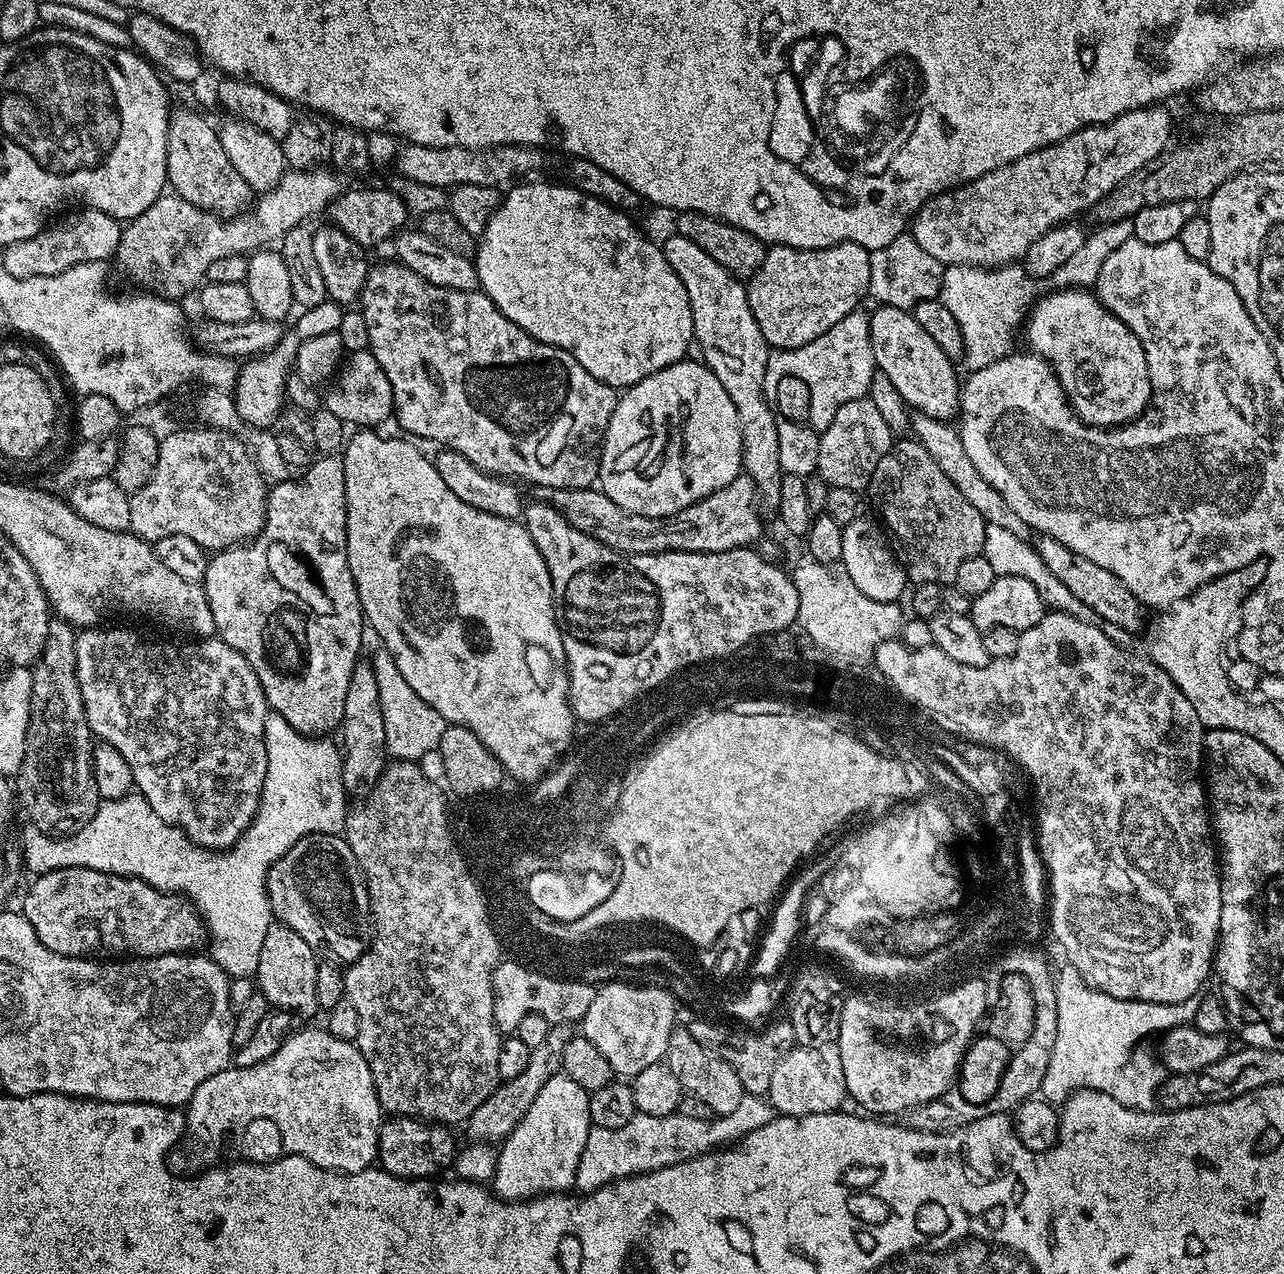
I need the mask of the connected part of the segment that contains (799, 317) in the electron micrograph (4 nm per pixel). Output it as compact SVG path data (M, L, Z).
M842 242L829 248L791 248L781 244L769 247L764 254L762 266L750 279L756 284L754 292L747 292L750 310L758 322L758 330L762 330L762 338L768 343L769 349L801 348L814 338L826 334L834 322L842 322L846 314L861 307L862 301L868 296L870 286L871 251L854 242Z

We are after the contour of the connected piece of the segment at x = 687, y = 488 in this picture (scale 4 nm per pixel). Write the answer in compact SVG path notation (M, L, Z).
M685 358L642 378L642 382L633 384L616 401L604 446L600 449L598 487L610 502L618 502L630 514L675 516L678 510L686 510L686 506L706 498L741 475L744 443L738 410L707 364L692 359Z

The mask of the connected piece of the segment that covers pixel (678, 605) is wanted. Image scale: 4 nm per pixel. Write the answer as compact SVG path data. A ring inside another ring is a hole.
M532 502L525 507L522 517L524 529L534 538L534 546L538 546L538 554L546 562L546 570L550 570L552 593L556 603L556 620L560 623L564 634L564 658L568 665L568 700L572 703L572 714L577 721L585 717L608 716L613 709L629 700L633 693L640 692L648 685L656 684L657 680L673 669L688 664L691 660L700 660L700 657L715 656L716 653L728 652L736 645L744 643L753 633L764 636L768 633L783 633L797 623L798 590L794 586L791 575L779 568L779 563L765 560L755 547L735 548L718 554L690 554L689 552L659 552L658 554L642 554L641 556L623 556L621 552L610 550L602 542L582 534L582 530L574 530L566 518L562 518L560 511L550 504Z

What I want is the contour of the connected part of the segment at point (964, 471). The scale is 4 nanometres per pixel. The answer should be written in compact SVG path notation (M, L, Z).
M917 412L911 417L910 432L918 443L926 446L926 451L930 453L930 458L934 458L934 462L938 462L942 474L946 474L946 478L950 478L950 482L954 482L954 486L958 486L964 497L978 509L978 514L982 514L985 524L1002 526L1002 530L1010 530L1010 534L1018 534L1018 538L1029 539L1028 524L1022 522L1022 518L1018 518L1018 514L1014 514L1010 506L1006 506L1006 498L1002 498L1002 494L998 494L998 490L994 490L994 486L990 486L990 482L982 478L982 474L966 454L966 446L962 446L962 438L955 423L930 418Z

